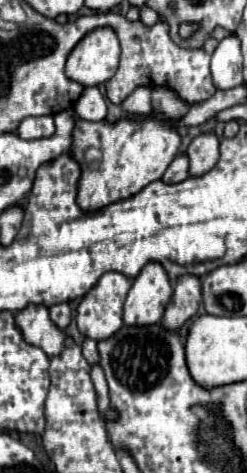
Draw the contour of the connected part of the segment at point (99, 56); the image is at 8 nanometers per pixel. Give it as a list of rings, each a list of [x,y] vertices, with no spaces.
[[[111,28],[89,32],[69,54],[65,74],[83,84],[99,86],[113,78],[119,66],[119,40]]]

